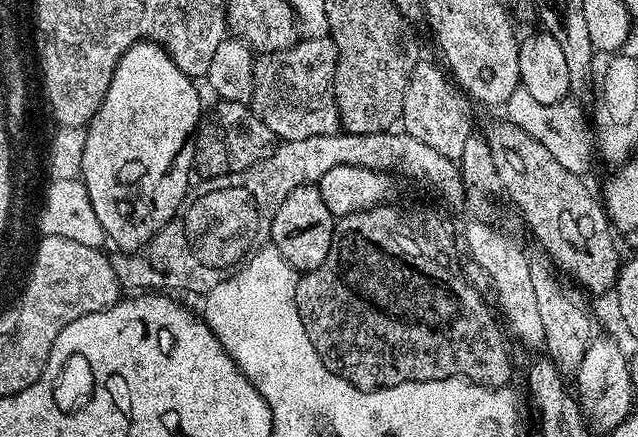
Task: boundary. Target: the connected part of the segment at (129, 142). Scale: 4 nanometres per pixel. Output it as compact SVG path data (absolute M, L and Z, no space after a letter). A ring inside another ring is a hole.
M139 42L118 59L108 94L86 128L80 179L86 184L92 209L109 243L123 252L146 247L176 214L191 187L194 162L194 130L203 119L202 100L191 77L185 76L168 53L153 42Z

